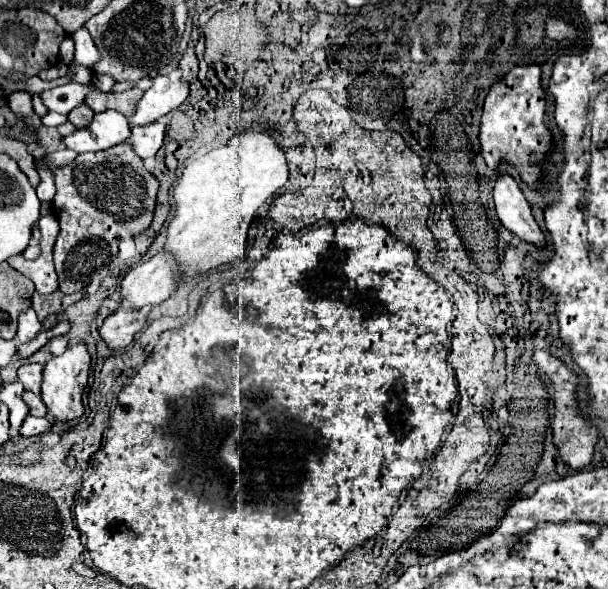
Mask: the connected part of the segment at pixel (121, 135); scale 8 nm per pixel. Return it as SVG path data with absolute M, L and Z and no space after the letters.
M118 111L96 113L88 127L78 127L74 133L64 137L68 149L76 153L104 151L118 143L124 143L130 137L130 123Z

